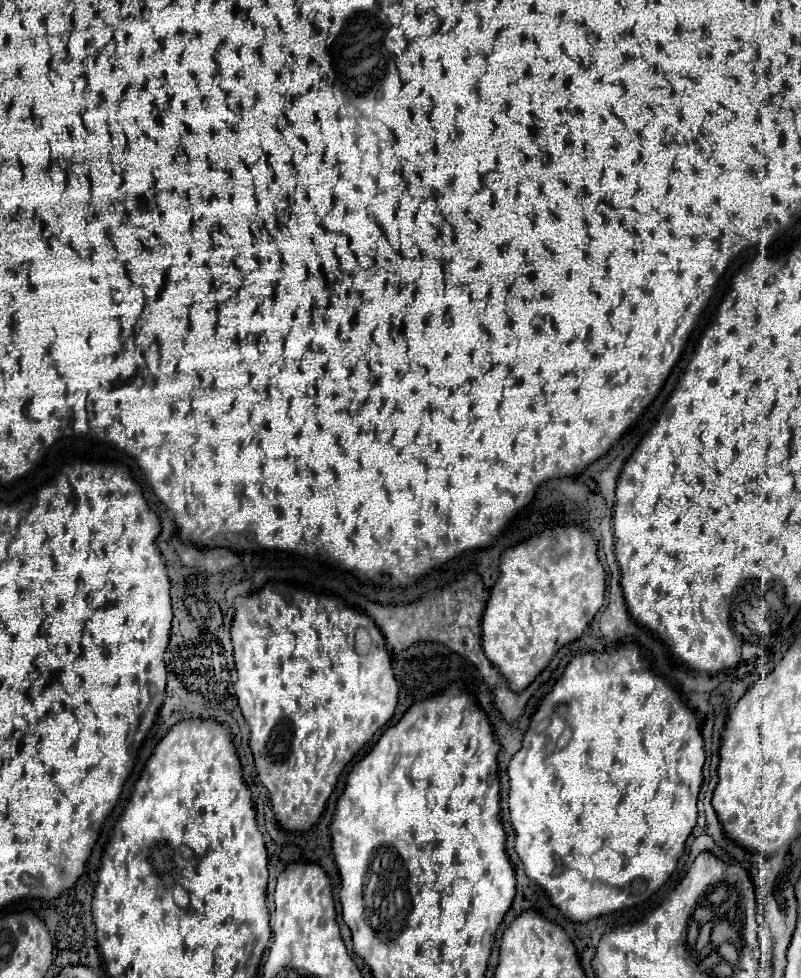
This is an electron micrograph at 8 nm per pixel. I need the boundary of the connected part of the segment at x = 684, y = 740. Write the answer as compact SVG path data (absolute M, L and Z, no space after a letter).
M635 642L617 644L611 652L587 652L587 654L573 656L573 660L565 666L563 674L559 676L551 692L545 694L535 714L531 716L529 728L523 736L523 746L513 756L509 770L507 770L511 778L511 788L509 788L511 824L517 834L515 852L523 862L525 874L547 892L551 902L567 918L577 920L577 922L587 922L589 918L645 902L673 874L677 860L683 852L685 840L697 822L697 796L699 796L701 782L703 782L701 770L705 762L703 736L701 736L695 714L687 708L687 704L677 694L677 690L667 682L667 678L647 668L645 662L651 662L651 660L643 656L641 646Z

